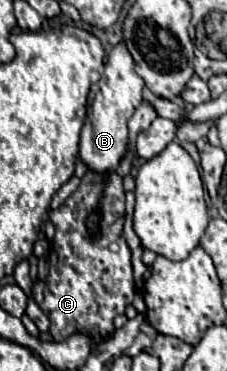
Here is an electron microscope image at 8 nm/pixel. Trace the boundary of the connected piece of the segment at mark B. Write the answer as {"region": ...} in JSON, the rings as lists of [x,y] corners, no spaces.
{"region":[[[122,41],[114,45],[112,51],[108,53],[106,67],[104,67],[100,81],[94,83],[88,93],[88,105],[86,105],[88,119],[86,119],[82,139],[80,139],[80,159],[92,171],[98,171],[98,173],[114,171],[122,155],[126,155],[126,145],[128,145],[126,123],[132,117],[134,109],[142,103],[142,89],[144,89],[144,81],[134,71],[134,61],[126,49],[126,43]]]}

